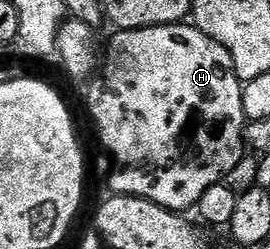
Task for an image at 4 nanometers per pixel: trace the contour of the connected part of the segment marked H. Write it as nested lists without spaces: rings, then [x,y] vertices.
[[[182,21],[179,23],[155,23],[152,27],[131,27],[116,32],[117,36],[109,43],[109,52],[105,55],[105,64],[88,80],[89,92],[85,95],[85,103],[89,106],[89,115],[97,126],[97,135],[103,146],[109,150],[113,158],[113,172],[109,175],[110,192],[113,195],[134,195],[140,199],[151,201],[169,211],[185,213],[188,207],[196,208],[203,193],[216,183],[224,180],[228,173],[243,157],[245,150],[244,129],[247,125],[243,109],[243,81],[233,68],[231,53],[219,41],[215,41],[207,33],[200,31],[195,25]]]

